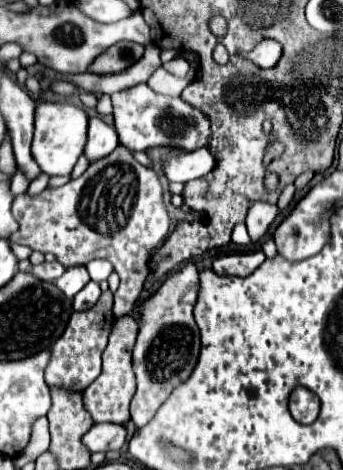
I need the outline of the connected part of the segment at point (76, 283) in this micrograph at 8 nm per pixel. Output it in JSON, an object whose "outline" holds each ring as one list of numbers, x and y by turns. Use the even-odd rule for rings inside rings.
{"outline":[[67,267,67,271,55,281,55,285,73,299,89,283,89,273,85,267]]}

